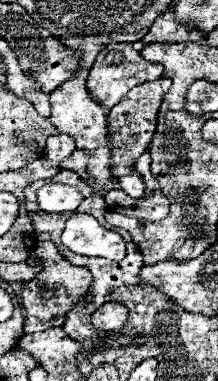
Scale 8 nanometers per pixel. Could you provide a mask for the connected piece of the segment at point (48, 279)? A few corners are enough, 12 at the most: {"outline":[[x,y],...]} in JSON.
{"outline":[[38,241],[22,289],[24,333],[60,327],[92,275]]}

